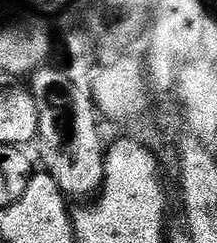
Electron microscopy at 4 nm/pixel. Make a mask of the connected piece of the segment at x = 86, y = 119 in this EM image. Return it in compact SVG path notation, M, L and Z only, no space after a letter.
M46 64L35 71L28 79L27 89L39 108L39 128L35 139L35 146L41 149L41 162L44 173L59 184L66 199L77 204L85 204L97 197L101 192L101 185L105 182L105 151L107 141L101 135L103 118L93 102L92 93L80 86L80 81L74 80L64 69L56 70L53 64Z

